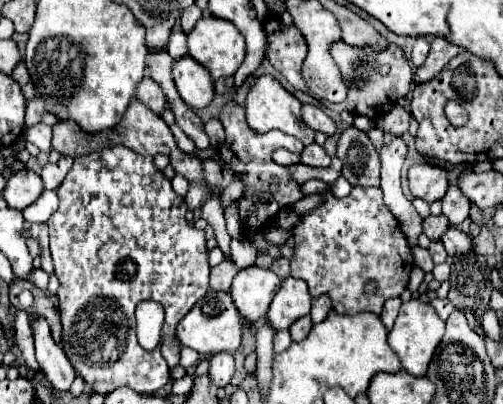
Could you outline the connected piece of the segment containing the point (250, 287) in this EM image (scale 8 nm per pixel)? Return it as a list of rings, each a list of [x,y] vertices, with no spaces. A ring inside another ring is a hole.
[[[250,266],[234,276],[230,296],[244,320],[260,322],[266,316],[268,306],[278,288],[280,278],[272,270]]]

